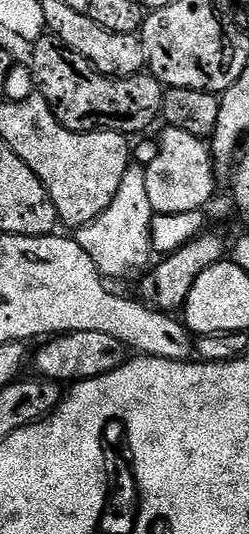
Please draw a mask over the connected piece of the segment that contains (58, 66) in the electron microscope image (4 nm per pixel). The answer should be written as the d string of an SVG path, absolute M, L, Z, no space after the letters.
M51 33L44 34L36 40L31 48L30 66L36 82L36 94L50 105L50 109L66 129L71 131L119 131L125 137L139 136L155 119L161 118L160 110L164 100L165 86L150 73L131 75L129 79L114 79L94 70L78 53L74 53L61 39Z

